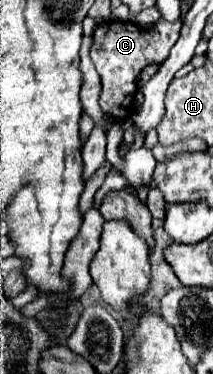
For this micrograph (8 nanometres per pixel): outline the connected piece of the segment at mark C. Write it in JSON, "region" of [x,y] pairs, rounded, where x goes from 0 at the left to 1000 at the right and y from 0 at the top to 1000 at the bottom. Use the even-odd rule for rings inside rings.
{"region":[[[751,51],[732,61],[723,83],[685,83],[638,61],[610,56],[507,56],[469,61],[441,78],[441,110],[423,131],[423,152],[451,174],[451,190],[479,211],[479,249],[469,249],[469,286],[498,307],[535,318],[582,318],[620,297],[629,254],[638,254],[638,206],[648,195],[704,174],[704,168],[761,168],[817,115],[845,99],[845,72],[854,56],[836,51],[826,61],[789,61]]]}

